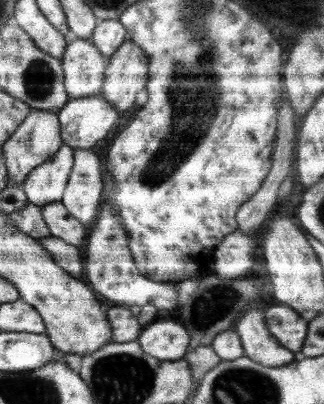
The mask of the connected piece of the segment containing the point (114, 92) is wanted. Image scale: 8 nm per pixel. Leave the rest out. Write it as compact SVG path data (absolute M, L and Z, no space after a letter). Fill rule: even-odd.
M125 40L108 57L100 95L122 115L135 105L135 96L149 81L149 58L132 40Z

